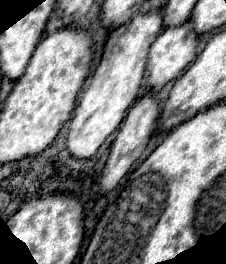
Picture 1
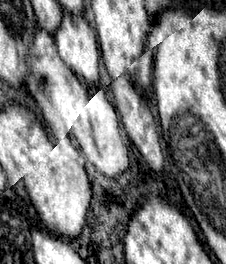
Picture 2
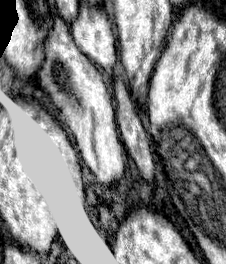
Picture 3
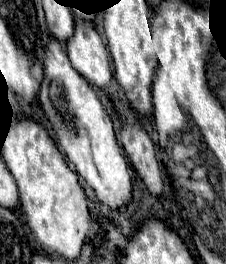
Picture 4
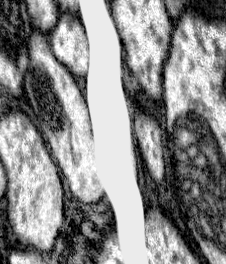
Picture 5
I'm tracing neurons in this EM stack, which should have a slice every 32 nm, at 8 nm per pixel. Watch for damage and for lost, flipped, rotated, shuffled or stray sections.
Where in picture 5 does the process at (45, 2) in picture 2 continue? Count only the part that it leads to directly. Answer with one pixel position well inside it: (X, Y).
(44, 14)

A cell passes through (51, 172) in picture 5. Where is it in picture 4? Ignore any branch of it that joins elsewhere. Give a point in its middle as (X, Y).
(56, 208)

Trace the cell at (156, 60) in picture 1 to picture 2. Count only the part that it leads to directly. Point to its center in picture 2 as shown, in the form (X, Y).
(78, 43)

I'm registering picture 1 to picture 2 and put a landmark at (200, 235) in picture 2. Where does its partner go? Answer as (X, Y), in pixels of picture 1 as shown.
(75, 262)

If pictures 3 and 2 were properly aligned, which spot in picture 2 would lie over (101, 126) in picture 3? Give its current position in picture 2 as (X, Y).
(100, 126)

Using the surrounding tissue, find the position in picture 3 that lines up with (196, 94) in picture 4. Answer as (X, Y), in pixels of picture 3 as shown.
(201, 114)

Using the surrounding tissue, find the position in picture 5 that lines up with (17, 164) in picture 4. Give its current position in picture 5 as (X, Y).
(8, 153)

